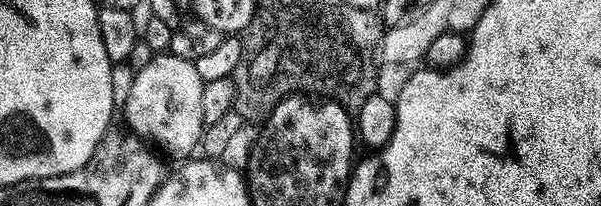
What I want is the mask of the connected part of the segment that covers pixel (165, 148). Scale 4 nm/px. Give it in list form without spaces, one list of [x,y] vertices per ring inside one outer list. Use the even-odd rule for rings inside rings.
[[[169,52],[159,53],[144,69],[135,73],[124,107],[125,125],[143,143],[157,148],[163,155],[171,154],[177,160],[189,159],[193,155],[190,153],[199,149],[204,129],[200,110],[202,84],[202,78],[190,58],[178,58]]]

